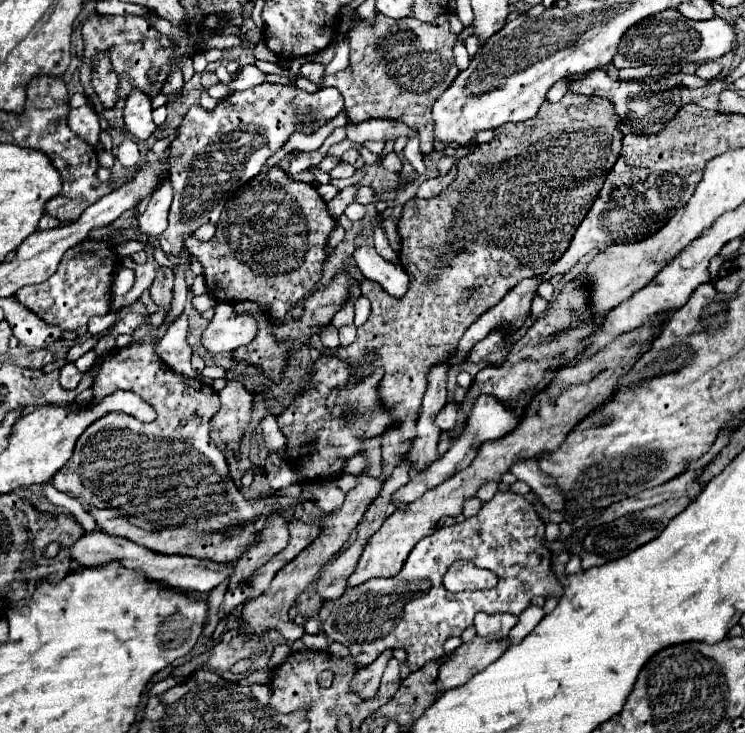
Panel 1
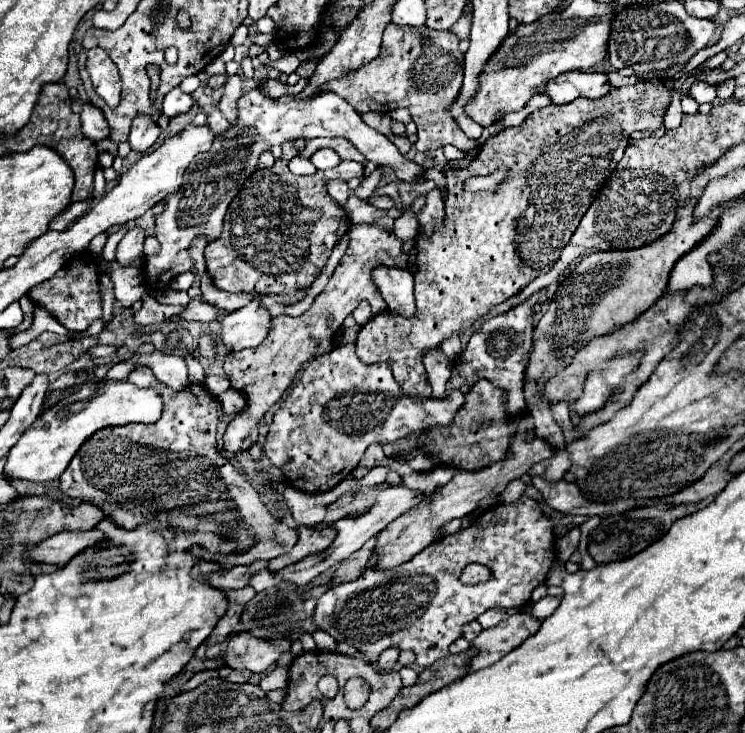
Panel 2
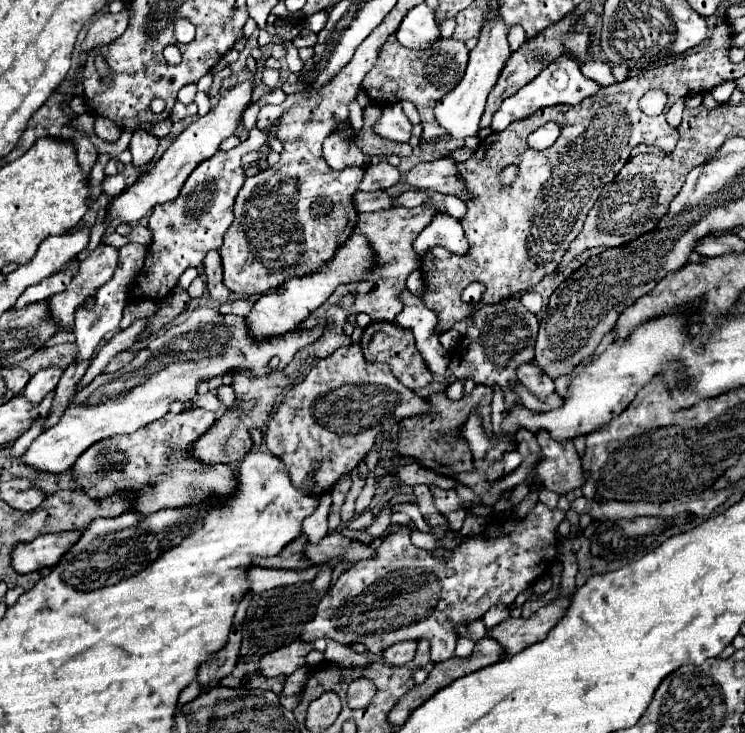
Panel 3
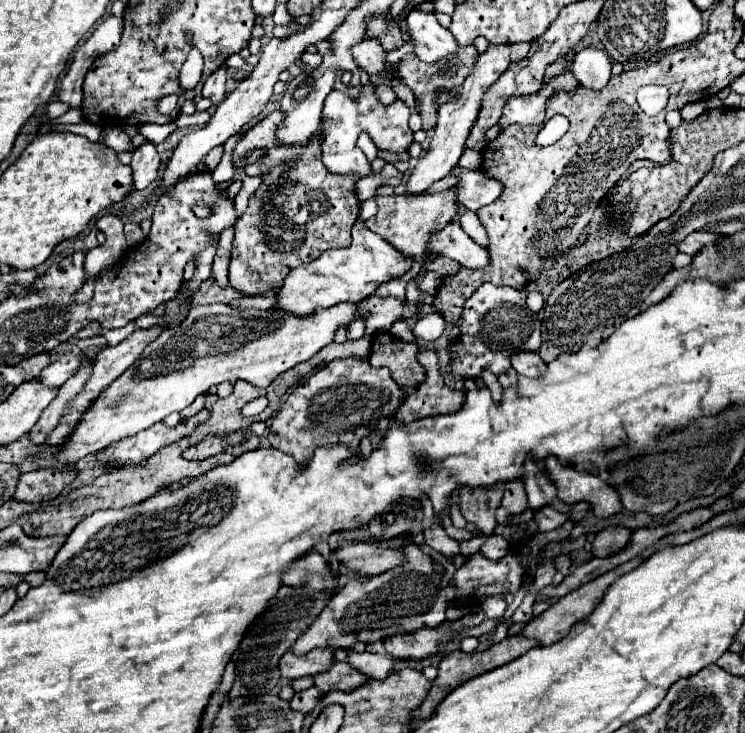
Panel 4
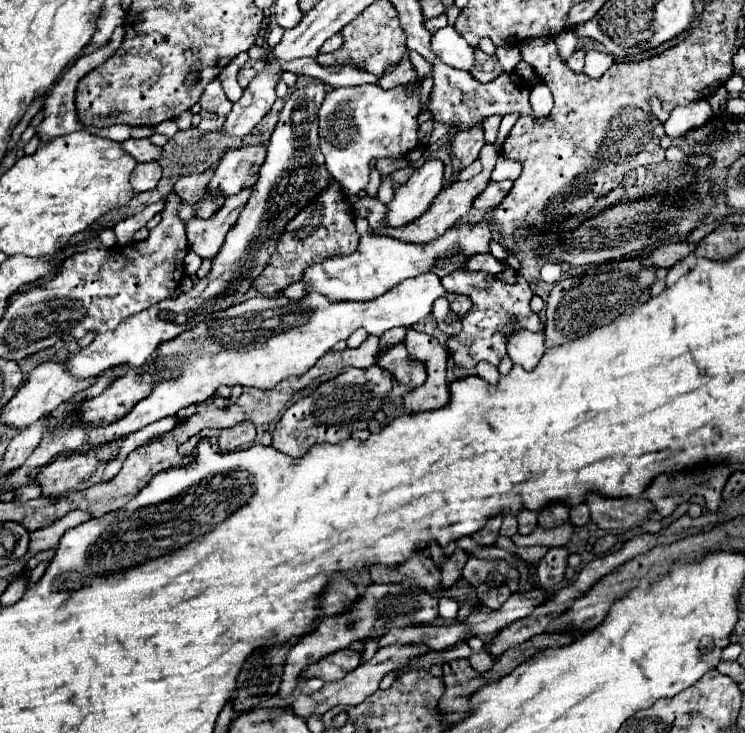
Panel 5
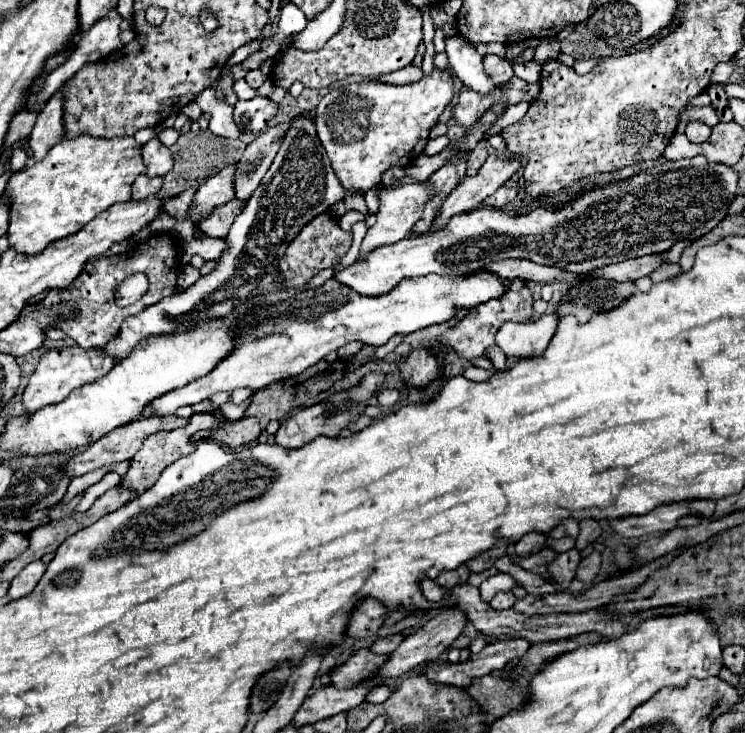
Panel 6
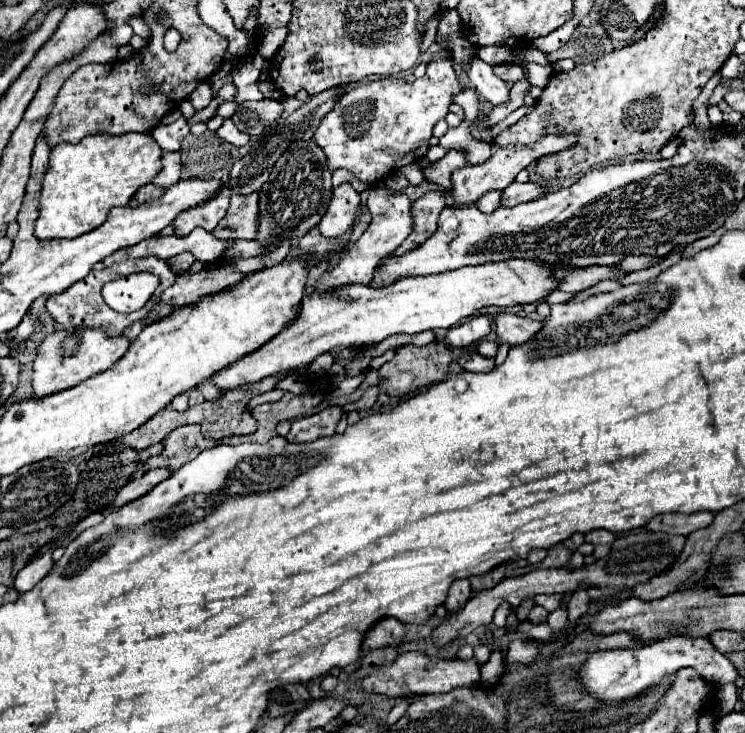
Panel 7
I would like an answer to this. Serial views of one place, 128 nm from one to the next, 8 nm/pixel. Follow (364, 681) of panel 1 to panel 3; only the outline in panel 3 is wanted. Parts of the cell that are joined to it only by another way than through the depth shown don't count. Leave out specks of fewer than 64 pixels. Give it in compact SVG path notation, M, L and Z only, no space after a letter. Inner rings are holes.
M400 642L400 644L392 644L384 654L384 662L392 664L392 666L404 666L406 662L410 662L414 658L416 652L416 642Z

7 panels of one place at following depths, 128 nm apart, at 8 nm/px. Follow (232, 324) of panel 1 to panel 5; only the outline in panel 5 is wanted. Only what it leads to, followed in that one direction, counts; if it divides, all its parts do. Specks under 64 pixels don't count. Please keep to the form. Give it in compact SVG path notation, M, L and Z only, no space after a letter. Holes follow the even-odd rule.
M360 216L356 218L356 232L360 236L360 244L356 252L352 252L350 256L326 258L304 270L302 282L306 286L306 294L318 292L318 294L324 294L330 302L374 300L376 296L388 292L390 288L394 288L406 278L420 276L424 272L436 272L436 276L442 278L448 272L462 268L468 256L488 252L488 242L492 240L492 232L488 224L468 224L468 222L458 222L434 242L416 244L416 246L400 242L396 238L372 234L368 230L368 220Z

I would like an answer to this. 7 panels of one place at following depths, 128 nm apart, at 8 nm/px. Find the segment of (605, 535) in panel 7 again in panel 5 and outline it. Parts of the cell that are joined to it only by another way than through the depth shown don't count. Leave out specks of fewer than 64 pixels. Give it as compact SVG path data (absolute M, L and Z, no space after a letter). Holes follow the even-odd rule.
M582 502L582 504L576 504L570 508L570 522L574 526L584 526L590 518L590 512L588 512L588 506Z

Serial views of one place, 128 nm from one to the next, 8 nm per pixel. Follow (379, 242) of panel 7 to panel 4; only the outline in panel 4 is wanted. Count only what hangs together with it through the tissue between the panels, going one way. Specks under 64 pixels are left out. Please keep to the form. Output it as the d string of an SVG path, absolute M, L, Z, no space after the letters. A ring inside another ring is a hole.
M508 44L488 46L488 50L478 56L476 64L472 66L472 72L464 80L464 84L458 88L458 94L450 102L444 102L438 108L436 132L432 136L428 152L418 160L414 172L412 172L410 180L408 180L408 194L426 192L436 180L444 178L452 170L452 166L458 164L458 160L460 160L460 156L464 152L464 144L466 144L466 138L470 134L470 128L474 126L474 122L476 122L476 118L480 114L482 98L484 98L486 90L498 80L498 76L508 68L508 64L510 64L510 46Z

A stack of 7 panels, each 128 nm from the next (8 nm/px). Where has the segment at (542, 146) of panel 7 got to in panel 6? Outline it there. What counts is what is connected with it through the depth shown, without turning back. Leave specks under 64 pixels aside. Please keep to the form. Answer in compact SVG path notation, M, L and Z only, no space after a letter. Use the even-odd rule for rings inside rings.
M490 154L476 176L472 176L472 178L466 176L448 194L448 198L444 200L444 208L432 222L432 228L428 232L424 232L422 236L442 230L452 216L478 208L482 204L482 200L486 196L490 196L492 192L496 192L514 172L518 172L518 168L520 168L520 164L514 158L502 158L498 154Z

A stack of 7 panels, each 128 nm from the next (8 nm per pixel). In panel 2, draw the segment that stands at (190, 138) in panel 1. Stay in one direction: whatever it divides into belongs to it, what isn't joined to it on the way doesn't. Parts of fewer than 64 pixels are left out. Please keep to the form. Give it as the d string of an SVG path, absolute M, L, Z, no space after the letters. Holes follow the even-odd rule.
M260 88L248 90L238 100L236 122L230 124L230 128L224 134L214 136L212 148L204 152L204 156L196 156L196 160L192 160L188 172L184 174L184 184L178 192L168 196L164 214L156 218L156 238L162 244L162 250L146 258L146 282L168 284L178 274L192 270L192 260L188 256L188 246L192 238L204 234L208 240L216 240L220 236L228 204L234 200L236 192L240 192L246 178L256 170L262 152L272 150L272 146L282 146L296 138L310 140L316 136L348 138L354 146L358 146L366 160L374 162L376 166L392 168L402 182L424 180L420 166L404 158L384 134L380 134L374 128L368 128L362 122L360 114L338 94L320 92L308 98L292 98L288 102L282 102L278 98L270 98Z

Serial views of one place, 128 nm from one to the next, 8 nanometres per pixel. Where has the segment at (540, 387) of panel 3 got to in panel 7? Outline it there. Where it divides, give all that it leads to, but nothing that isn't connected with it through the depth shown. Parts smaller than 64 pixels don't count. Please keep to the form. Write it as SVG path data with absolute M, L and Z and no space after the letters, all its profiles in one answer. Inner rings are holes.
M502 314L494 318L496 324L496 342L498 344L510 344L510 346L520 346L528 340L532 340L542 328L544 320L532 320L532 318L522 318L516 314Z

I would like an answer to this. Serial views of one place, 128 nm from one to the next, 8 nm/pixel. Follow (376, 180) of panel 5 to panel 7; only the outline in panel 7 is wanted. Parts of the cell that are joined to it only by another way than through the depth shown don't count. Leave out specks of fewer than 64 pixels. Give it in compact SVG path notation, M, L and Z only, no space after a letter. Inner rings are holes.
M504 260L482 266L464 266L452 272L400 278L384 288L362 284L346 284L326 292L312 290L300 304L298 316L284 332L270 338L258 350L242 356L238 362L220 370L210 378L218 390L232 390L244 384L254 384L266 376L280 372L306 374L310 364L334 348L378 344L394 334L416 334L434 328L452 328L460 320L474 316L480 308L508 308L516 304L540 302L556 286L552 266L534 260Z

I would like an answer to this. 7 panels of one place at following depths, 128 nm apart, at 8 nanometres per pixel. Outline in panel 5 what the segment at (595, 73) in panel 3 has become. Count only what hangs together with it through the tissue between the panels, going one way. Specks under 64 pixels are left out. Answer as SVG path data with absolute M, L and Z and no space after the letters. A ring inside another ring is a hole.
M576 50L570 60L568 60L568 66L572 72L576 74L582 74L582 68L584 68L584 58L586 58L586 50Z

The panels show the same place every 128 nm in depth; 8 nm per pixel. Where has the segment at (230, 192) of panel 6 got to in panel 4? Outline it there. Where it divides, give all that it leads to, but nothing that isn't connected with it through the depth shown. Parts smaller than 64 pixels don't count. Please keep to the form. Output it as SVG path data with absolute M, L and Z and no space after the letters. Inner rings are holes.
M276 110L272 114L268 114L262 122L258 123L254 128L250 129L244 138L236 144L234 148L234 162L238 166L244 164L244 154L256 148L268 148L266 156L266 166L262 168L262 172L266 168L274 168L274 166L284 166L284 172L280 174L282 184L274 184L274 186L266 186L264 182L258 186L258 190L250 196L248 208L246 212L236 220L234 224L234 242L232 242L232 260L230 260L230 286L246 296L260 296L264 292L272 292L278 290L284 276L304 264L310 264L312 260L316 260L322 252L330 250L330 248L346 248L350 244L350 228L354 226L354 222L358 220L360 214L360 200L356 198L356 182L358 176L350 176L350 174L332 174L328 168L324 168L322 156L320 156L320 144L322 144L322 130L318 132L318 136L312 136L306 144L292 144L286 146L276 138L276 130L282 124L280 120L284 120L284 112Z

